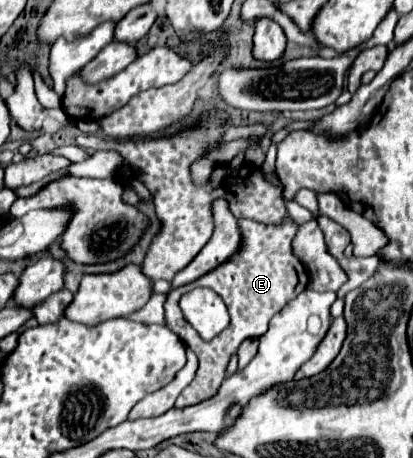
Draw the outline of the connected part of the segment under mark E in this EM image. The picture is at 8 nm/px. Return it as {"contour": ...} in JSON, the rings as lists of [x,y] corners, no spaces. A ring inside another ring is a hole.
{"contour":[[[285,216],[279,224],[263,224],[263,222],[255,222],[249,218],[241,218],[237,222],[239,230],[241,230],[239,250],[227,262],[217,266],[215,270],[203,274],[201,278],[197,278],[195,282],[191,282],[187,286],[173,288],[173,292],[167,294],[167,304],[165,304],[167,326],[199,358],[199,370],[197,370],[193,382],[179,394],[175,408],[199,404],[199,402],[215,396],[221,382],[225,380],[227,362],[229,362],[231,354],[237,352],[239,344],[247,338],[263,336],[269,328],[269,320],[277,312],[281,312],[293,298],[297,298],[297,286],[299,286],[299,290],[307,288],[309,278],[301,266],[299,266],[299,274],[297,274],[297,256],[293,254],[293,238],[299,230],[299,224],[291,216]],[[199,286],[207,286],[207,288],[215,290],[223,298],[225,306],[229,308],[229,316],[231,316],[229,326],[221,334],[217,334],[217,338],[213,338],[211,342],[205,342],[197,334],[197,330],[193,330],[193,326],[185,320],[185,316],[179,308],[181,296]]]}

